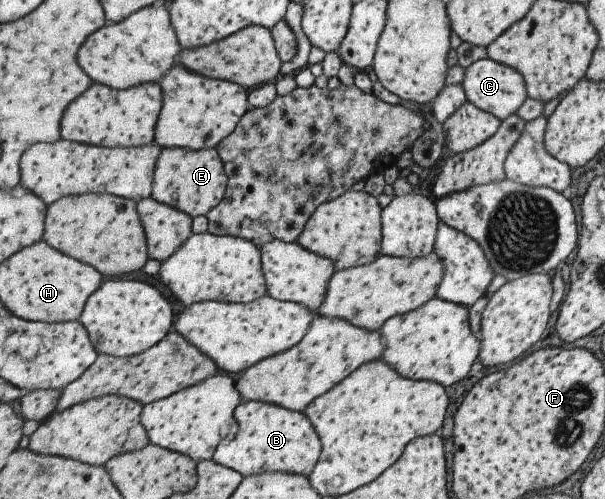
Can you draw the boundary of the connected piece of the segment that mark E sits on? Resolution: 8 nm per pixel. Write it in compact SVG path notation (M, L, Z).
M178 147L162 148L156 161L151 197L159 203L189 214L192 218L206 216L221 203L227 184L228 177L217 148L197 151Z

